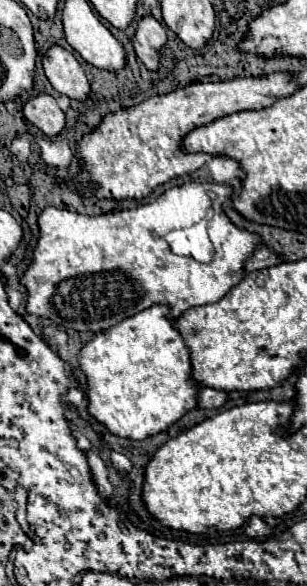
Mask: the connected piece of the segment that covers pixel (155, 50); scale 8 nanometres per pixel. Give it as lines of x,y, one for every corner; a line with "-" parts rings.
145,16
137,26
133,46
137,58
145,64
147,70
159,70
163,58
161,50
165,48
165,44
167,44
167,34
163,26
153,16

